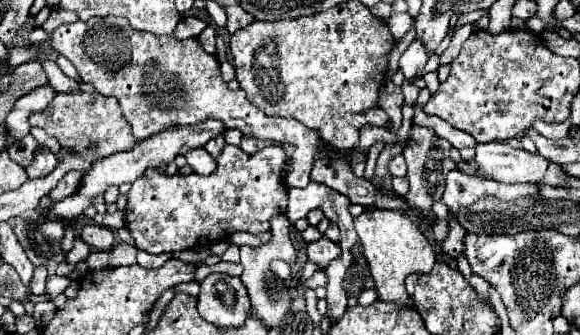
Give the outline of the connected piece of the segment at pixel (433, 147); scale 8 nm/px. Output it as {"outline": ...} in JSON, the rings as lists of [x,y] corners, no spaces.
{"outline":[[[413,126],[411,132],[409,132],[409,138],[411,138],[411,144],[405,146],[403,156],[405,156],[405,162],[407,162],[407,178],[411,182],[411,190],[405,196],[405,202],[413,212],[431,212],[433,202],[441,200],[441,196],[443,196],[445,176],[451,170],[455,170],[457,164],[449,156],[451,144],[443,138],[437,138],[429,128]]]}

